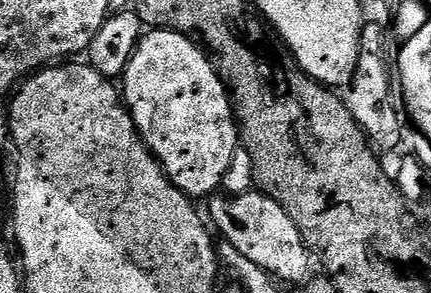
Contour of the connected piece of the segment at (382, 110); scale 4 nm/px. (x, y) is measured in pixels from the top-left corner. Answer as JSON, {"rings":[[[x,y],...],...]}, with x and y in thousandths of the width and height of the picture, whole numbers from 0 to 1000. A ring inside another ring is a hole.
{"rings":[[[849,82],[838,106],[838,181],[828,195],[817,273],[805,294],[805,355],[814,392],[847,454],[847,471],[884,529],[907,519],[930,481],[930,399],[912,362],[916,304],[903,294],[903,249],[907,263],[905,212],[893,212],[893,126],[879,89]]]}

